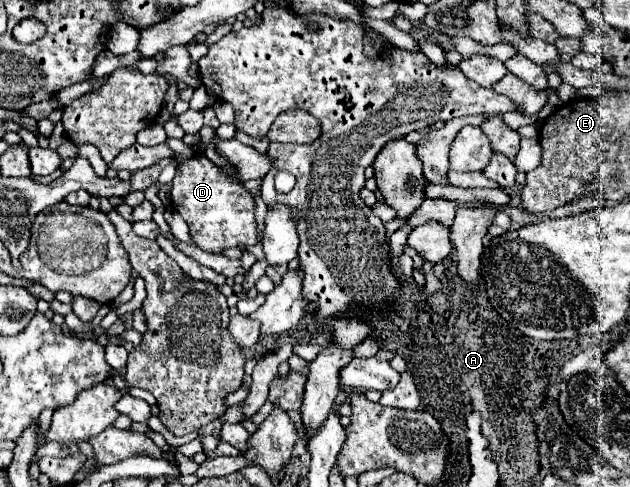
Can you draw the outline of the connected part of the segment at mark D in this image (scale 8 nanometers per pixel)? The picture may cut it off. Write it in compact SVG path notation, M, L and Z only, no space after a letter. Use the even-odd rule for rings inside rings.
M202 152L176 166L170 200L174 210L188 224L196 246L206 252L222 254L226 248L232 246L250 248L260 240L258 222L254 218L254 194L244 188L244 184L236 176L236 170L234 176L226 176L224 170L212 164Z

